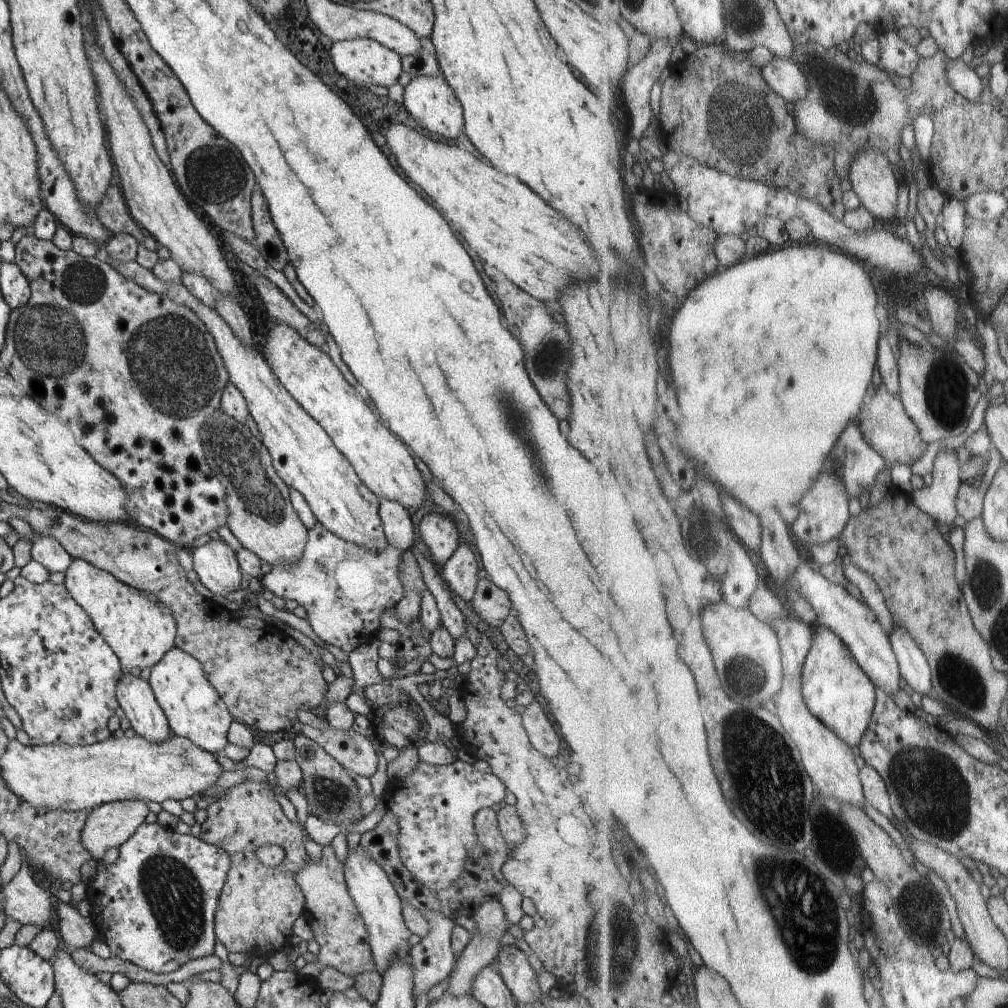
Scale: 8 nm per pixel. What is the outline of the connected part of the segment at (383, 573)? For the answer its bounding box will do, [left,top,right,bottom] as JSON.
[260,521,404,653]

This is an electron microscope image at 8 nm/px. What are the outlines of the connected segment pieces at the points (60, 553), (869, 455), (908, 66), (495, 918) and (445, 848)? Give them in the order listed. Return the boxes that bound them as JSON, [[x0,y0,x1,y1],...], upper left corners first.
[[32,535,73,573],[831,423,889,499],[879,31,922,77],[446,899,509,998],[383,759,508,892]]

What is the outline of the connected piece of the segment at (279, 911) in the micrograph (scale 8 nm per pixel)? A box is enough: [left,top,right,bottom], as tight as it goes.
[199,780,309,957]

